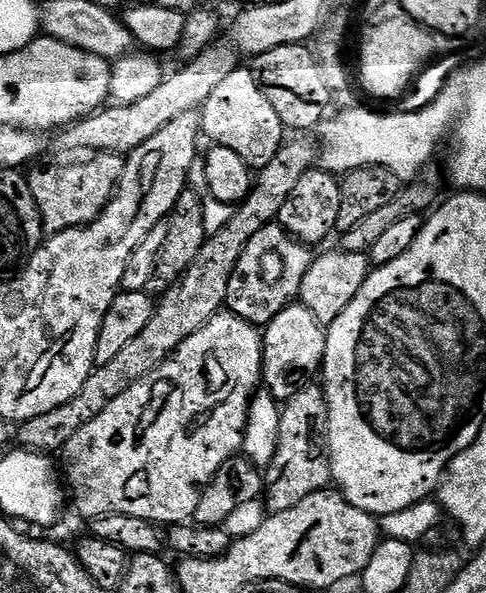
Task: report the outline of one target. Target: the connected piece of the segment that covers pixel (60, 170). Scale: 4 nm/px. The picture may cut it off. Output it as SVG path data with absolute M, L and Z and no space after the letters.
M99 152L82 159L90 160L82 160L79 164L39 163L34 166L39 168L29 169L30 189L42 219L43 233L53 234L69 228L83 228L86 224L91 224L102 209L108 206L108 202L114 199L118 183L124 174L125 159L116 152Z

